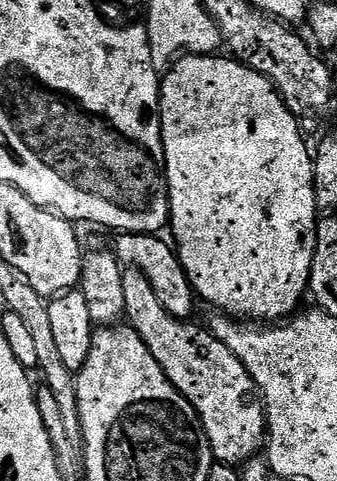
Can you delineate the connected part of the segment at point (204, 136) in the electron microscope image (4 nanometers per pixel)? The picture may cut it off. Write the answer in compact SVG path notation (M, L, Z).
M215 54L184 55L171 66L161 80L158 117L163 142L161 168L165 173L165 200L167 196L169 228L170 231L175 231L176 241L174 240L174 243L177 245L179 261L200 301L201 299L208 300L213 307L219 308L215 310L239 322L283 322L296 311L294 308L302 302L303 295L305 297L308 295L311 283L311 267L315 257L315 237L317 235L313 163L307 167L307 170L303 170L303 168L295 168L295 166L303 166L303 164L295 164L295 160L293 160L293 164L287 162L287 120L292 113L287 111L280 93L273 87L270 79L266 75L258 76L253 69L246 68L245 65L238 64L235 60L218 60L219 58Z

